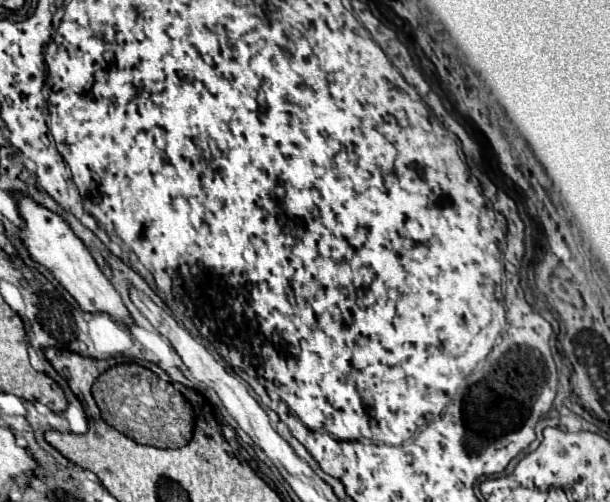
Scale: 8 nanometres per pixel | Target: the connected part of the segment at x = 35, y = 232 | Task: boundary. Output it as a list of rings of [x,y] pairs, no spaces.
[[[28,196],[18,198],[18,208],[24,218],[24,228],[20,228],[20,238],[22,238],[24,246],[28,248],[30,256],[36,262],[44,264],[56,276],[56,280],[74,296],[74,300],[80,304],[80,308],[84,312],[92,312],[92,314],[104,312],[104,314],[112,316],[116,322],[120,322],[122,326],[130,328],[134,324],[134,320],[132,320],[130,312],[126,310],[120,294],[114,290],[110,280],[100,272],[100,268],[96,266],[96,262],[90,256],[90,252],[86,250],[86,246],[82,244],[80,238],[74,236],[74,232],[68,228],[68,224],[54,212],[38,206]]]

